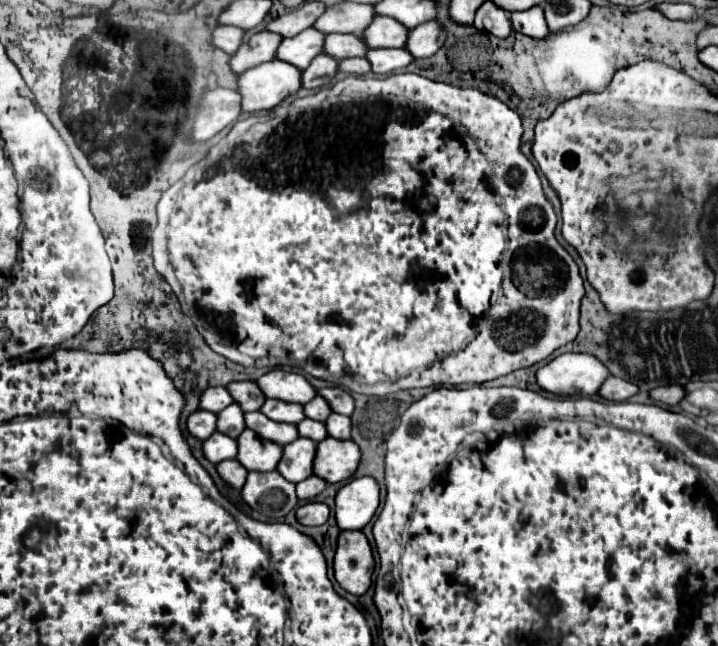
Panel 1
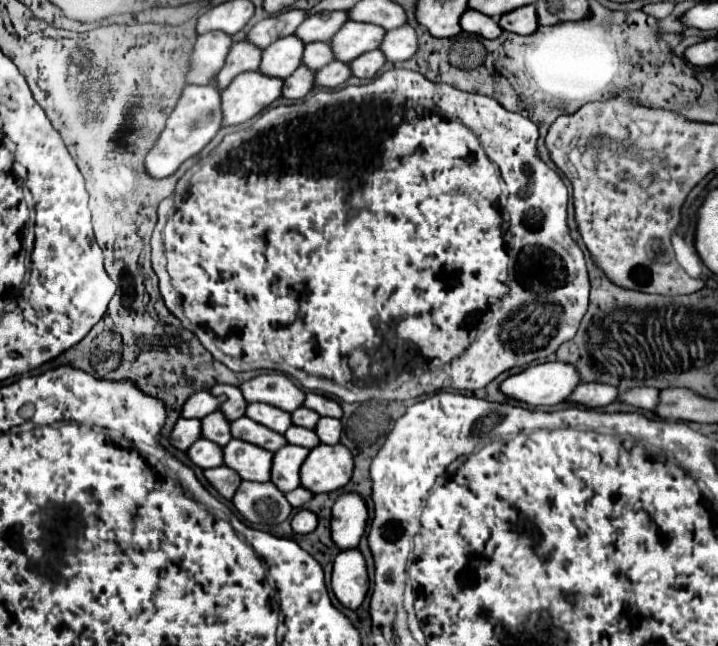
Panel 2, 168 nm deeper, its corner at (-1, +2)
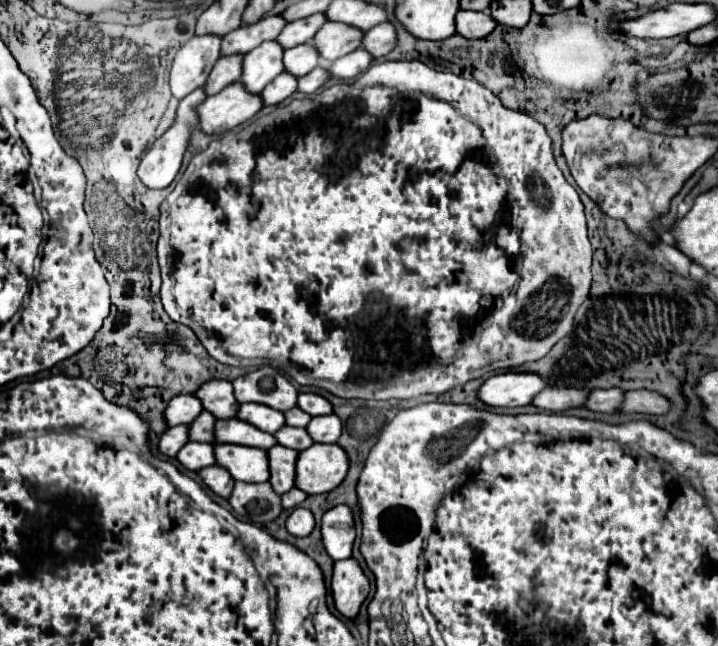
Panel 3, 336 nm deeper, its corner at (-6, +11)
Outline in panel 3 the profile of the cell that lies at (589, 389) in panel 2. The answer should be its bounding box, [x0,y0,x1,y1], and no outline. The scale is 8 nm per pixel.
[534,388,590,412]

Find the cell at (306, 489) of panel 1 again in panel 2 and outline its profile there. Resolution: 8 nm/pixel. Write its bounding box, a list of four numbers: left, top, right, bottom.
[285,487,313,507]

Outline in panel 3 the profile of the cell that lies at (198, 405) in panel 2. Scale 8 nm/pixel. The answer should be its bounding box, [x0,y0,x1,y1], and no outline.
[166,394,202,426]

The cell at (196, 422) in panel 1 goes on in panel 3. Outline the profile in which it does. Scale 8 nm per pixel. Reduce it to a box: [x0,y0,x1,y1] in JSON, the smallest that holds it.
[160,424,188,456]

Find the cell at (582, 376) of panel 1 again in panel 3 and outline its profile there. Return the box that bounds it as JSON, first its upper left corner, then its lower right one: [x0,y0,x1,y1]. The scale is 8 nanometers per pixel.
[478,372,546,406]

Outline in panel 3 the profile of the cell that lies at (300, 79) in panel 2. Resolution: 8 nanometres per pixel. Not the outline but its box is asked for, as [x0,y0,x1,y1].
[262,70,298,106]

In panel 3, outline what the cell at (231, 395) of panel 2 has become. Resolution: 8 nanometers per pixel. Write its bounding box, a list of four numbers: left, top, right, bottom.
[196,380,240,420]

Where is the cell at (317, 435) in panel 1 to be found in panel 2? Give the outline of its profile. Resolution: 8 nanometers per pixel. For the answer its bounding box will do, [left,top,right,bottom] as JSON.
[285,427,319,449]

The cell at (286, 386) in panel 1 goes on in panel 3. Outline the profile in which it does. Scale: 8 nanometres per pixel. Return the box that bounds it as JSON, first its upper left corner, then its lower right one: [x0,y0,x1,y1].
[232,366,298,412]

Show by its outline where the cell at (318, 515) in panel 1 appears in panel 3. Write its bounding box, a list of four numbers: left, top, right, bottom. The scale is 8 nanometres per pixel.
[286,506,314,538]

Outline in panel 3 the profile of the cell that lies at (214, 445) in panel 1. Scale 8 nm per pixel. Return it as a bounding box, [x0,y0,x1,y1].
[176,442,216,470]

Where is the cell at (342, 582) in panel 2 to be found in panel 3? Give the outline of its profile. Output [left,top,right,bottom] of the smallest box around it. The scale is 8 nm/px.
[332,558,370,618]

